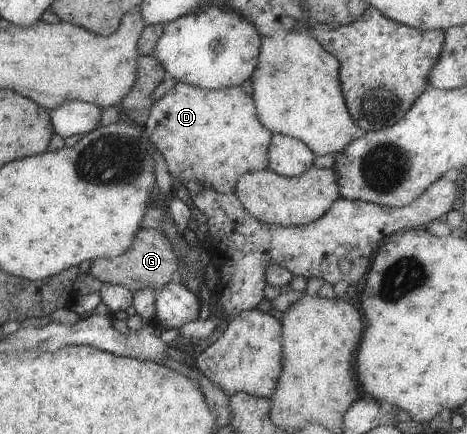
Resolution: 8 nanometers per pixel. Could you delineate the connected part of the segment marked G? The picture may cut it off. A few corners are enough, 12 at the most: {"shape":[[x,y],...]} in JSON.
{"shape":[[159,228],[89,273],[135,294],[175,281],[177,252]]}

